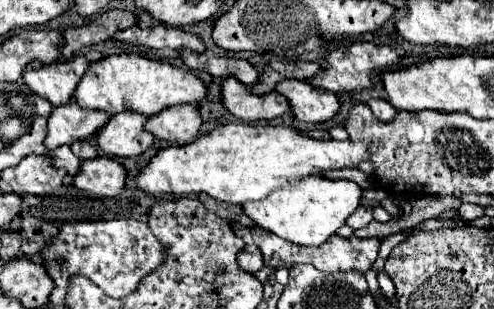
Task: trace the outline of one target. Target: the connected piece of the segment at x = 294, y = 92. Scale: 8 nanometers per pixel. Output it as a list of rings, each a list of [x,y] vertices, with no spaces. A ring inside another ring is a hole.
[[[286,78],[276,84],[276,92],[290,100],[290,110],[302,122],[326,122],[336,116],[340,104],[334,92],[318,90],[302,80]]]

